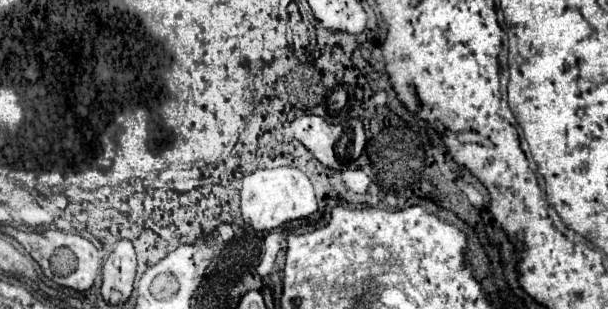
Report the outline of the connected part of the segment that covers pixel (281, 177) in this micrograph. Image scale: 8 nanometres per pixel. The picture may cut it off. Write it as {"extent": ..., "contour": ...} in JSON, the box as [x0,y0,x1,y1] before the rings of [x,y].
{"extent":[240,167,318,231],"contour":[[[276,167],[276,169],[256,169],[254,173],[242,179],[240,189],[240,211],[244,223],[252,225],[256,231],[270,231],[280,227],[290,219],[300,219],[312,215],[318,205],[310,179],[294,167]]]}

